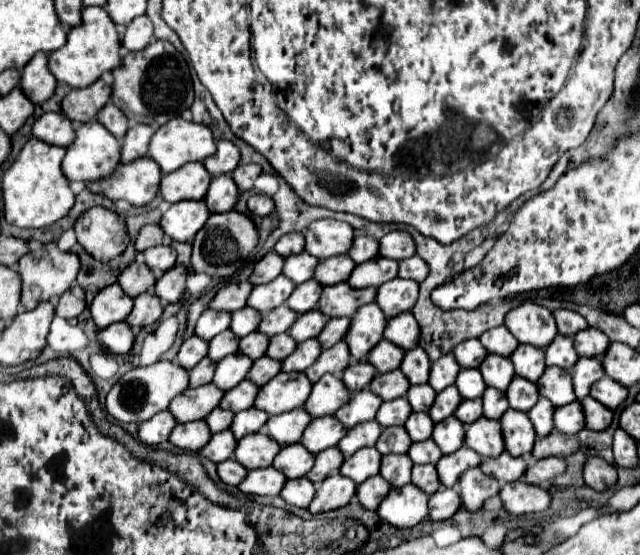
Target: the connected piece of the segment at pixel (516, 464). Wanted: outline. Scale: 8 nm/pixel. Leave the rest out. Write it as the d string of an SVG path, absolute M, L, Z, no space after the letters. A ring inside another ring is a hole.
M503 452L499 458L485 458L479 466L487 476L493 476L497 478L501 484L507 484L507 482L515 482L515 480L521 480L527 472L527 462L519 456L511 456L507 452Z

